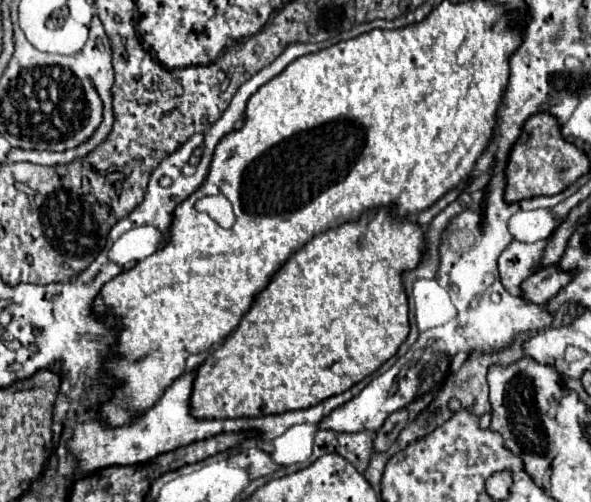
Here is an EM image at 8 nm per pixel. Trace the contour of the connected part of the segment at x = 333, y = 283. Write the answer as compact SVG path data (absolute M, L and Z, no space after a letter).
M386 208L368 210L356 222L314 236L280 266L266 288L254 296L238 328L220 348L208 352L210 356L198 366L190 394L192 416L200 420L224 420L302 410L370 376L396 354L408 336L408 298L400 274L420 262L422 250L424 234L420 226L392 218Z

